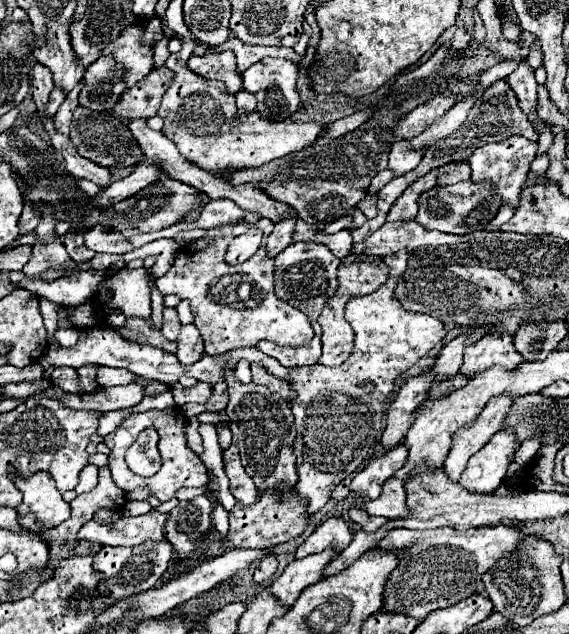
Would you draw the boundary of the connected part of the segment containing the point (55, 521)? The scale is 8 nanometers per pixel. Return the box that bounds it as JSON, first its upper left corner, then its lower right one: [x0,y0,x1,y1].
[16,471,70,529]

